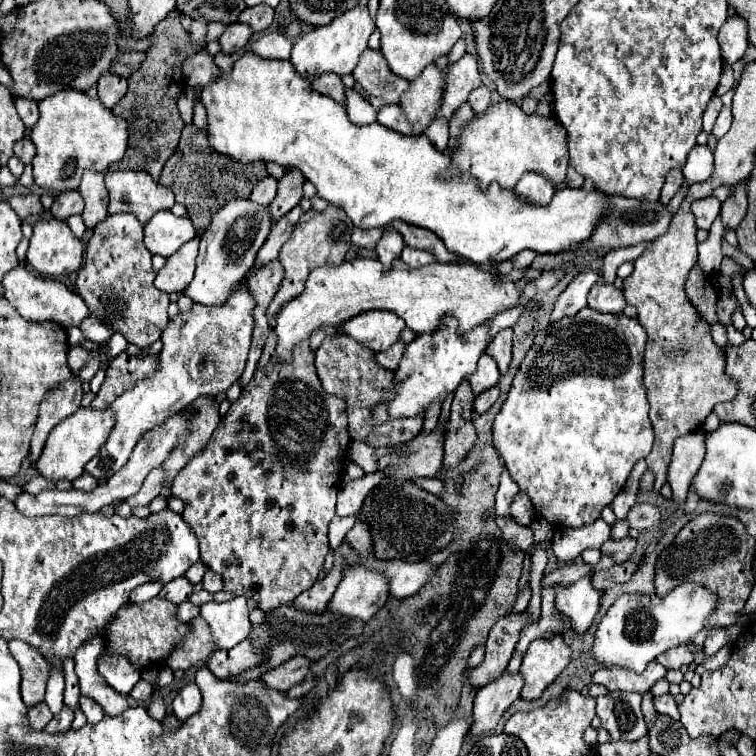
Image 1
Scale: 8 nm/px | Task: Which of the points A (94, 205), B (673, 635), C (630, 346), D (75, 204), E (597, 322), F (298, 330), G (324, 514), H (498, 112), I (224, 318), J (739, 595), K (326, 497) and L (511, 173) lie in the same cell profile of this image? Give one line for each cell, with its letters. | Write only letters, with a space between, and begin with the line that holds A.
A
B
C E
D
F
G K
H L
I
J

